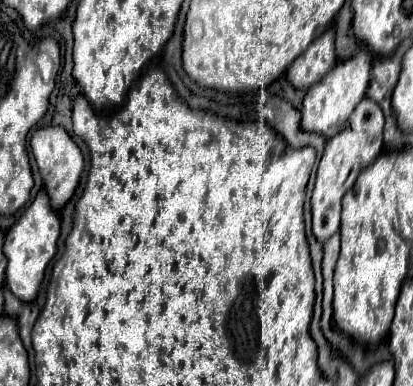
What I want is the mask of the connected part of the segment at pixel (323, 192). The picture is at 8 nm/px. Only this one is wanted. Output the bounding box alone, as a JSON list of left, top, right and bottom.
[311,98,383,244]

